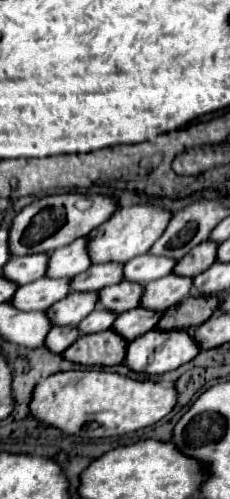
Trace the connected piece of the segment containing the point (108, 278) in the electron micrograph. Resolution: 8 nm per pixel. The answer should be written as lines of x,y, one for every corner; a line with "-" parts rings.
92,265
70,281
70,291
90,293
122,281
122,265

